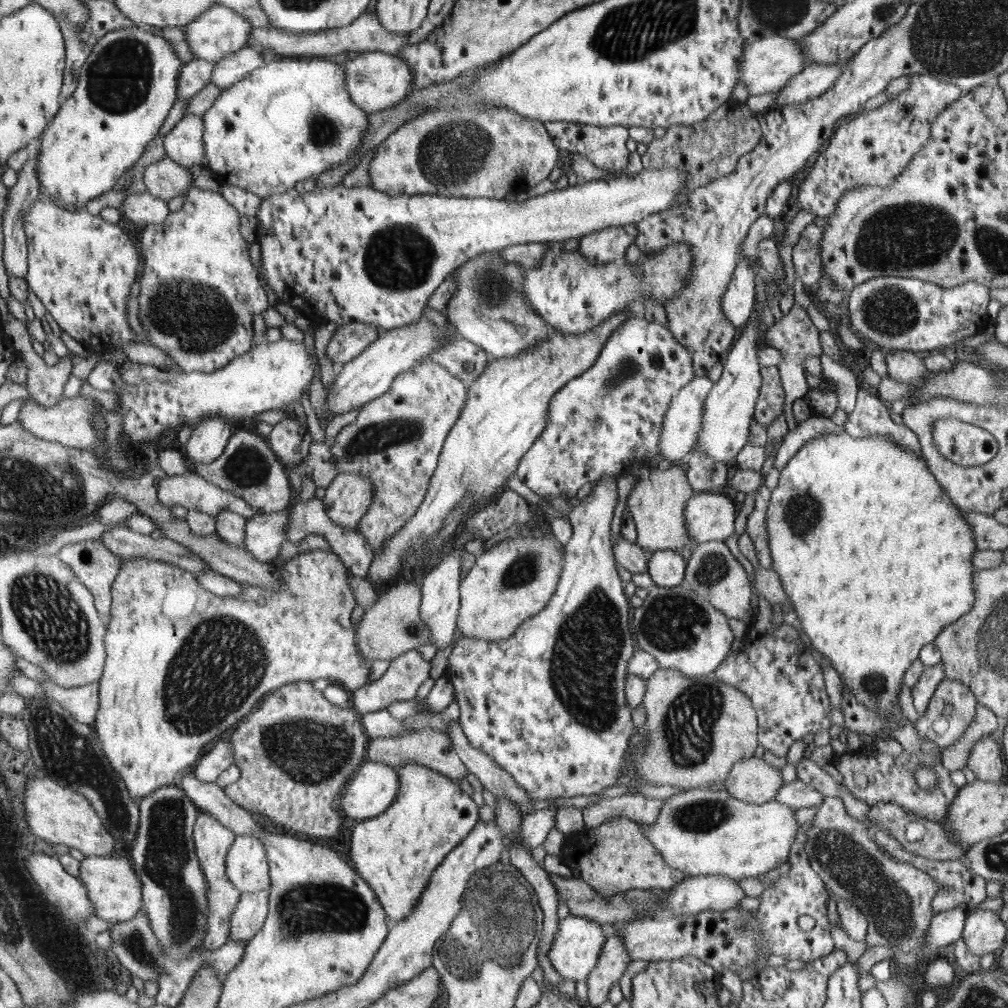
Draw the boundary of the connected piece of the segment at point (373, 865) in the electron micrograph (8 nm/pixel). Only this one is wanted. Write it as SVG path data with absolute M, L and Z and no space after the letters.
M405 762L396 769L400 775L400 795L384 814L359 821L351 834L350 859L354 861L362 878L370 884L381 898L382 906L395 921L405 919L417 908L430 879L438 865L456 849L478 823L478 808L472 798L464 796L459 784L449 777L430 770L427 766Z

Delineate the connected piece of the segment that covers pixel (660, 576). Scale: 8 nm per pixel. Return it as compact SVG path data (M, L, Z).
M662 550L652 553L649 557L648 572L653 582L660 587L675 587L685 580L688 562L672 550Z

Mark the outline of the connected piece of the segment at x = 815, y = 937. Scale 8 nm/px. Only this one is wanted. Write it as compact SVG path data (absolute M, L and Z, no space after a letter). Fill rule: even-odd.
M799 832L796 835L794 849L790 852L788 864L790 868L772 884L772 888L766 888L760 896L758 909L752 911L752 918L762 926L762 937L758 937L758 946L766 948L771 954L783 956L787 960L802 960L809 963L825 957L834 951L831 925L828 923L828 890L814 869L810 866L808 854L804 850L806 834ZM799 916L812 916L816 920L815 926L808 930L802 930L798 924Z

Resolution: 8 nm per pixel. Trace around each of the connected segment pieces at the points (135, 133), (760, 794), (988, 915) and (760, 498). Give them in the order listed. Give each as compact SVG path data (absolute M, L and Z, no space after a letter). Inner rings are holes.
M134 24L102 37L79 70L77 89L62 103L62 108L40 136L41 160L37 172L41 178L41 198L52 203L55 200L70 202L78 209L84 209L88 200L112 190L121 180L120 176L144 156L146 144L153 142L168 110L179 98L182 68L174 44L148 26Z
M756 757L738 762L723 782L724 791L748 803L773 801L784 783L781 770L765 762Z
M976 910L965 917L961 927L961 937L968 950L976 956L993 953L1005 943L1007 928L998 910Z
M764 485L758 490L755 506L748 516L745 530L745 534L752 538L757 560L762 567L767 569L772 568L772 554L768 549L768 530L766 530L766 511L768 511L771 494L772 491Z

